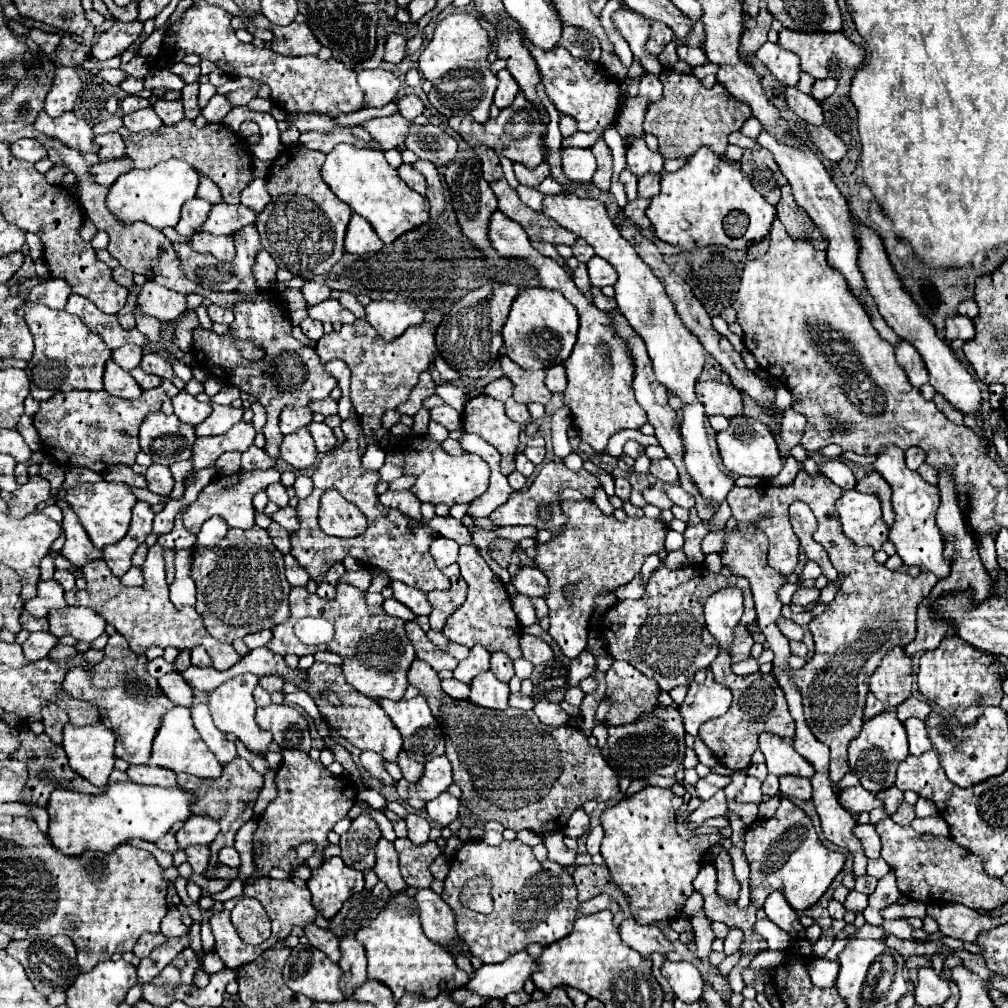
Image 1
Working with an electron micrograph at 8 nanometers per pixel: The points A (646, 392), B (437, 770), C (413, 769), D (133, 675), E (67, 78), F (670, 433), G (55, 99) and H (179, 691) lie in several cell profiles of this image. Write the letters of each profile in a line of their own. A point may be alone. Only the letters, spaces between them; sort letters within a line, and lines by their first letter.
A F
B
C
D
E G
H

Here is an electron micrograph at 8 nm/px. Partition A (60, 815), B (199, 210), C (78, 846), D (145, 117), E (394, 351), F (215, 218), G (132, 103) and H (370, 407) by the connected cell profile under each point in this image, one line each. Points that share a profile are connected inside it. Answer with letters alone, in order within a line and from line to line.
A C
B
D
E H
F
G

